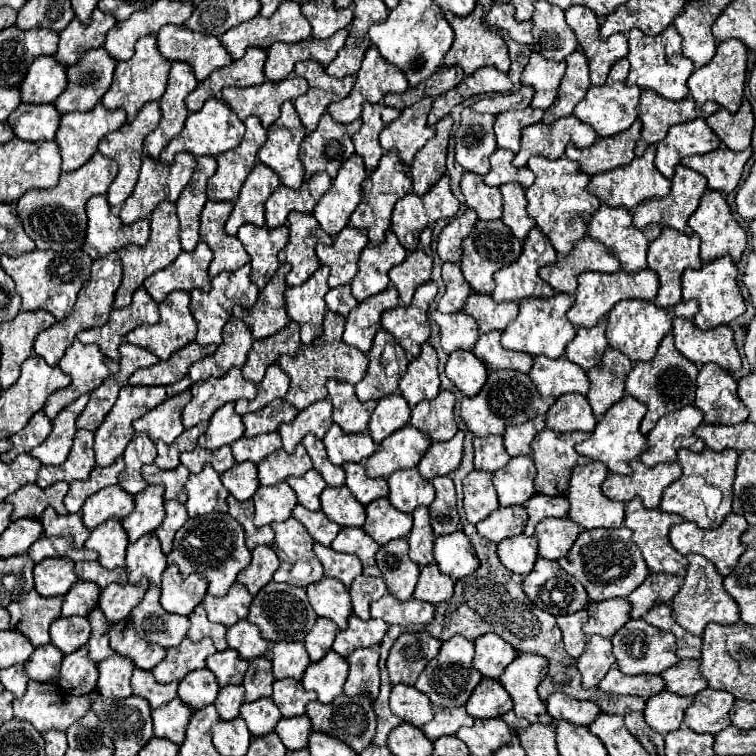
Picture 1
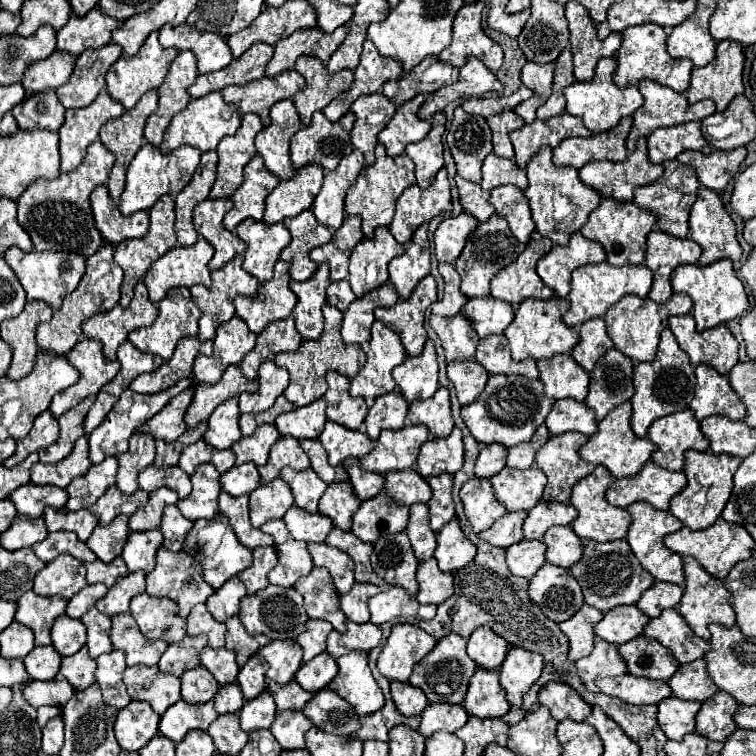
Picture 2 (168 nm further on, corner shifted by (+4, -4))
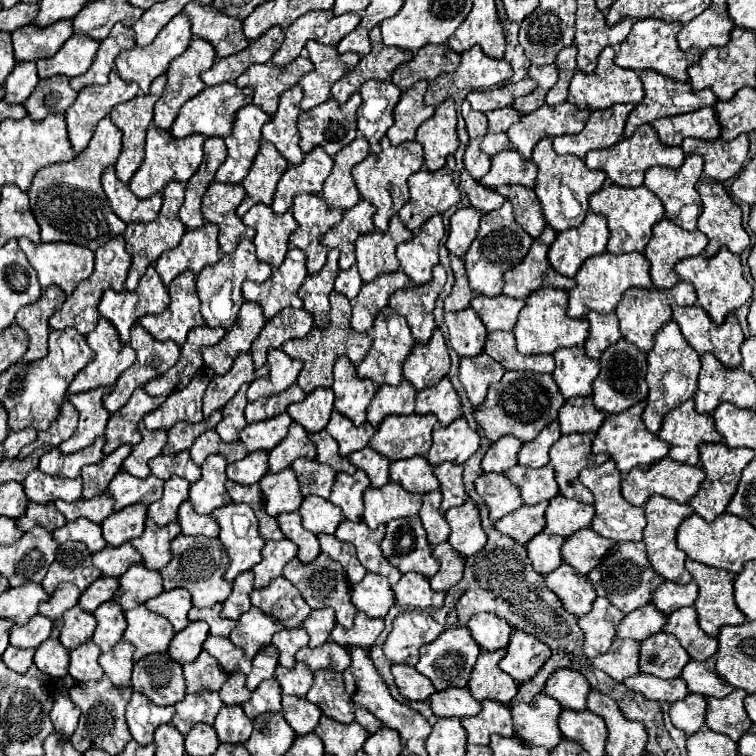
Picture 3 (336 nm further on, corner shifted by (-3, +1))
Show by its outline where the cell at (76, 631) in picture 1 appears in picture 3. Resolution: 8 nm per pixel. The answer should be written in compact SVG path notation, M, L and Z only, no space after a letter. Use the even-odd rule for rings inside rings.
M72 607L64 613L64 627L60 631L60 643L72 651L92 639L96 619L92 613L84 613L80 607Z

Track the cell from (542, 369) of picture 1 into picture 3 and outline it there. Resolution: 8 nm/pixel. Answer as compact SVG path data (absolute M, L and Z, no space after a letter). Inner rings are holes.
M582 347L558 349L554 351L554 359L556 359L556 369L552 377L560 387L564 399L592 393L592 383L600 371L598 361L588 359Z

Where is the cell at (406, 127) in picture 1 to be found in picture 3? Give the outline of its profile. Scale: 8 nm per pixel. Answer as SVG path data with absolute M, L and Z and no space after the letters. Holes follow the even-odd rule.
M420 81L402 93L402 99L394 109L394 125L386 133L392 145L412 141L416 129L434 115L434 107L424 105L426 87L428 81Z

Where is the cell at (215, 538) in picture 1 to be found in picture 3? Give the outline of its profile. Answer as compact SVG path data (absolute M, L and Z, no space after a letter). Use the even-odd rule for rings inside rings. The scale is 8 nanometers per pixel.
M228 503L210 515L220 525L218 539L230 559L224 579L234 581L236 575L252 569L262 559L260 551L264 547L264 539L258 535L258 521L252 507L244 503Z

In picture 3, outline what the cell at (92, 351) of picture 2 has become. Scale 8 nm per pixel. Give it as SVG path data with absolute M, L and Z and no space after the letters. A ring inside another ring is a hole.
M102 317L98 319L96 329L86 335L86 343L94 351L94 359L84 367L84 371L80 371L80 375L76 375L68 387L68 395L92 391L102 385L114 385L136 359L134 349L122 345L116 329Z

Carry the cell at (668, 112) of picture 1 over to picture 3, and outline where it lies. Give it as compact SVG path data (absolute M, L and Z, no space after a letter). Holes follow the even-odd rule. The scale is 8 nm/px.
M642 71L642 83L644 83L644 103L636 105L634 111L628 115L626 127L624 127L624 135L632 137L636 127L640 127L642 123L652 123L660 117L672 117L672 115L680 115L680 113L690 113L702 107L712 107L718 99L714 97L714 93L710 89L702 89L698 93L690 91L688 83L678 83L674 79L668 79L656 71Z

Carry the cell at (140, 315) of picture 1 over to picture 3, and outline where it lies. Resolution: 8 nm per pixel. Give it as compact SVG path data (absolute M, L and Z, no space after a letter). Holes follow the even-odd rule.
M154 265L148 267L148 271L144 273L144 277L140 279L136 291L112 291L108 289L98 305L100 315L110 321L116 331L118 337L124 345L130 343L130 327L142 317L142 315L152 315L152 313L160 313L168 307L170 297L168 291L162 283L162 279L158 277Z

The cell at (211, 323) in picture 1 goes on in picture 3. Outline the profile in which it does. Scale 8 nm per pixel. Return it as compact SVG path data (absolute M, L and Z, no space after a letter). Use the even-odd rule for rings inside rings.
M240 241L236 251L232 255L224 255L216 265L208 265L198 273L196 287L198 287L198 297L202 301L202 317L208 327L224 327L230 329L236 323L240 305L244 303L242 297L242 283L246 279L264 283L270 277L270 265L260 263L254 255L254 243L252 241Z

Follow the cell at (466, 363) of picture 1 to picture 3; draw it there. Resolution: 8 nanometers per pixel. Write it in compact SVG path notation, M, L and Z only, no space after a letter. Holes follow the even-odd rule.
M480 353L476 357L466 357L460 361L460 381L474 407L478 407L484 401L488 387L500 381L502 375L504 367L486 353Z

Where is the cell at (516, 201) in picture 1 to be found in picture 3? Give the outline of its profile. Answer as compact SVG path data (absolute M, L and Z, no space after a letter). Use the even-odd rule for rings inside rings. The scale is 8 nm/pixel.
M500 185L500 187L496 187L496 191L514 205L516 223L530 237L534 237L534 239L540 237L542 229L546 227L546 221L544 221L542 207L540 207L540 201L538 201L534 189L528 189L522 185Z

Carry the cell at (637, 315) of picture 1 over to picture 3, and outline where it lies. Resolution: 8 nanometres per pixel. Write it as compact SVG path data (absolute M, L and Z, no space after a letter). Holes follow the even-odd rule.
M683 280L669 290L632 287L624 293L622 301L616 307L616 315L620 319L620 333L626 341L634 343L638 349L648 353L654 347L654 335L658 333L658 329L662 329L672 319L672 305L692 306L694 301L697 301L697 296L693 285Z

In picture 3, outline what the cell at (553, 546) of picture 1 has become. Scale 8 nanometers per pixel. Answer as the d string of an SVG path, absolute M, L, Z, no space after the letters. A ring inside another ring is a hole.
M590 527L584 531L576 531L576 535L570 535L564 539L562 545L562 561L570 563L576 573L588 573L592 571L600 559L612 549L612 541L604 539L602 535L596 535Z

